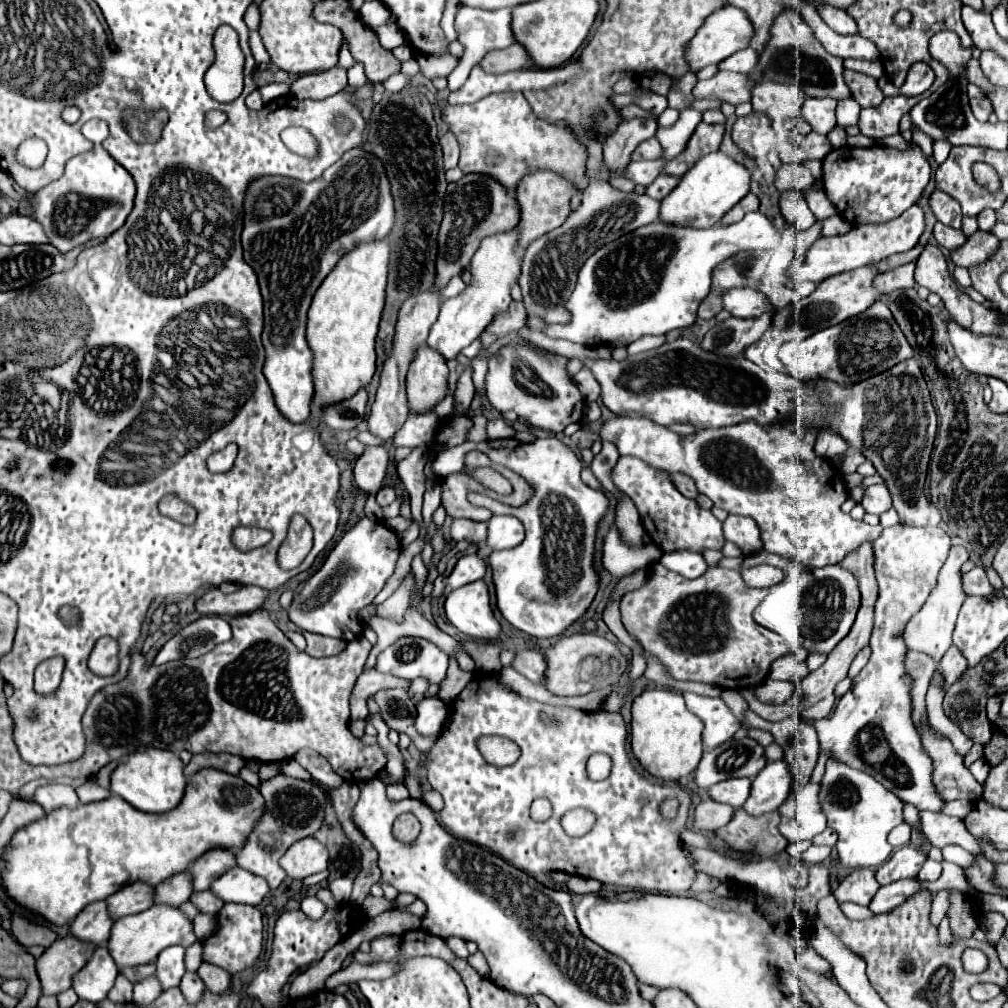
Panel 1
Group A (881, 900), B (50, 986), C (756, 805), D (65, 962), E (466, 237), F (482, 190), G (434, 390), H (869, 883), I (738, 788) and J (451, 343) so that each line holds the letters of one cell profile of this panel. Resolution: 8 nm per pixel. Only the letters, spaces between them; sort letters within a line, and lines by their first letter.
A
B D
C
E F
G
H
I
J

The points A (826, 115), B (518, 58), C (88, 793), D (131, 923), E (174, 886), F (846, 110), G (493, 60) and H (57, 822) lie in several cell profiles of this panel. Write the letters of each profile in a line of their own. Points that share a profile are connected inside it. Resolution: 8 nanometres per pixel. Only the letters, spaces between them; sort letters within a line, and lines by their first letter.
A
B G
C
D
E
F
H

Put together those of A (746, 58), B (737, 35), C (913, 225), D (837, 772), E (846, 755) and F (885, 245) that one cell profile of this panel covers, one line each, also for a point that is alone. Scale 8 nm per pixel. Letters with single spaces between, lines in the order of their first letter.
A
B
C F
D
E

